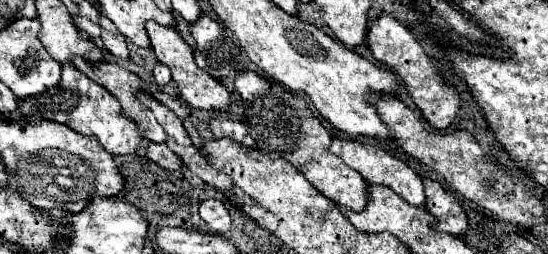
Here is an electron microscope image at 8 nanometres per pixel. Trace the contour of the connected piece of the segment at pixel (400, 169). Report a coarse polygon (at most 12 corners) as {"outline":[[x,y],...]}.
{"outline":[[332,137],[330,149],[370,185],[424,205],[420,175],[384,149]]}

